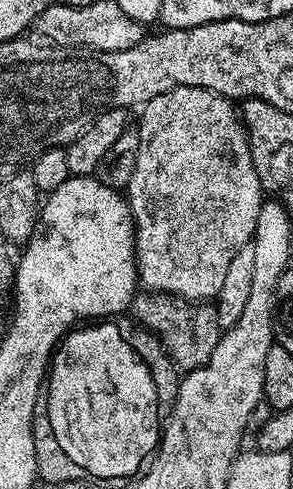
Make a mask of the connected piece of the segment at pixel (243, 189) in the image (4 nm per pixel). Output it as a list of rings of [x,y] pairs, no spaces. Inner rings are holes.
[[[177,87],[141,108],[142,120],[136,124],[140,137],[140,153],[136,153],[136,169],[132,169],[132,181],[124,188],[124,194],[130,205],[134,218],[134,259],[138,262],[138,278],[143,288],[154,293],[172,295],[187,301],[214,301],[224,285],[224,275],[238,250],[253,240],[256,229],[256,217],[260,217],[260,209],[264,202],[262,182],[252,165],[252,153],[246,140],[246,129],[242,126],[239,112],[235,104],[224,95],[199,87]]]

